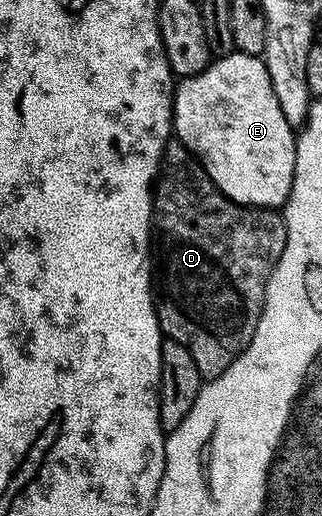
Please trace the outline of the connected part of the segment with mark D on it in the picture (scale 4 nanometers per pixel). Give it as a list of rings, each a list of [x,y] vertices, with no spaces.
[[[171,140],[166,143],[166,153],[162,156],[160,167],[161,177],[157,179],[152,191],[154,200],[154,217],[152,219],[152,289],[154,292],[154,311],[158,317],[158,326],[166,338],[176,340],[176,344],[184,344],[188,352],[192,352],[192,360],[196,360],[196,368],[200,368],[203,379],[209,380],[220,376],[246,350],[256,332],[256,324],[262,315],[264,300],[266,299],[266,285],[280,260],[286,247],[286,219],[277,209],[259,208],[257,206],[241,206],[228,200],[218,191],[216,184],[212,184],[198,159],[186,149],[183,142]]]

